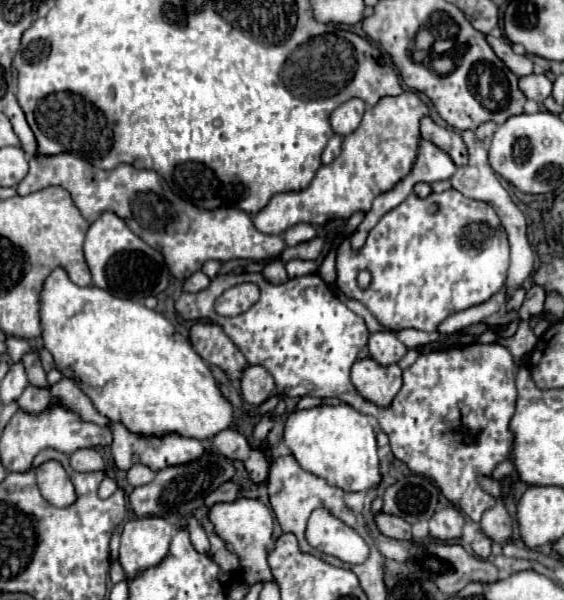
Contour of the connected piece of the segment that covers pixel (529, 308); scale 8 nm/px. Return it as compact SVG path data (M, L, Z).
M531 286L527 290L527 296L525 296L525 302L523 306L519 308L519 318L521 320L529 320L531 316L539 314L543 310L543 302L545 302L545 292L541 286Z

